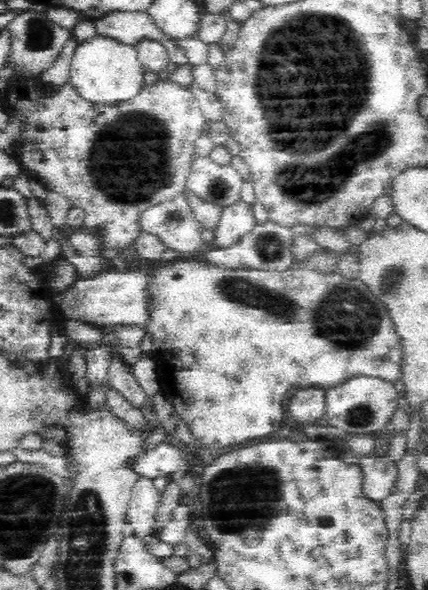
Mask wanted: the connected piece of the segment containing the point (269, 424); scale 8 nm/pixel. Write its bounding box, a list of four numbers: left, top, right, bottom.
[145,256,401,449]

